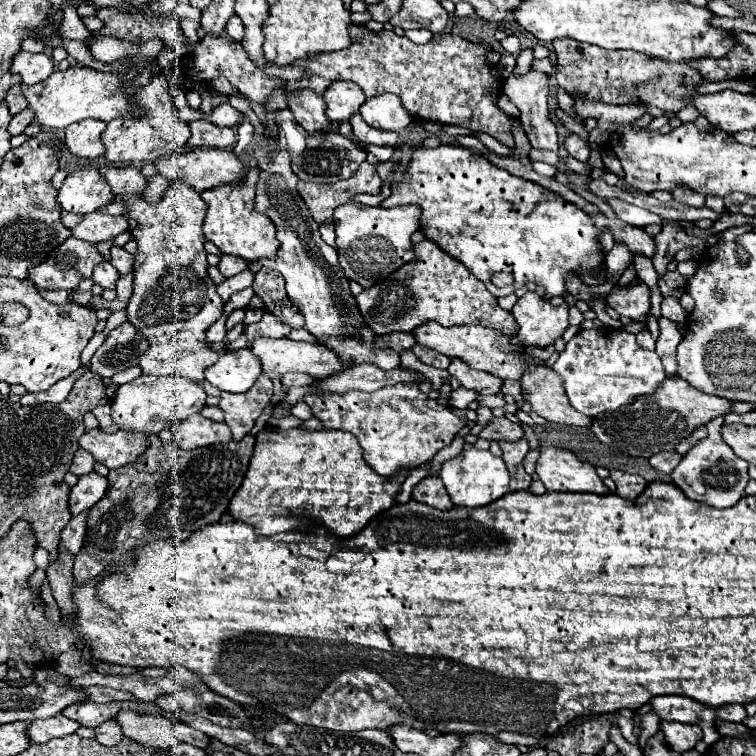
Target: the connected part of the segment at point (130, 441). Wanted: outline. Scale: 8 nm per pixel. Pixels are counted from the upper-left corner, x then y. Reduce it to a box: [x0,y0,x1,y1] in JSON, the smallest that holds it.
[78,428,146,470]

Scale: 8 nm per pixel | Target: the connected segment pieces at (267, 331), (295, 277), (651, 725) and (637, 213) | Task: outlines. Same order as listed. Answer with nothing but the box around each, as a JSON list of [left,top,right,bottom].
[[246,312,292,342],[249,142,400,370],[634,712,660,748],[608,198,662,228]]

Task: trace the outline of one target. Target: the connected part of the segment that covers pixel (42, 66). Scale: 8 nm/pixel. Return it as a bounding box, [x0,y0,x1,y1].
[12,52,54,84]

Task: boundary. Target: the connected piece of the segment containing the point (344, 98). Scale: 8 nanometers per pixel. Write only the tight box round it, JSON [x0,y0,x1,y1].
[324,82,366,124]

